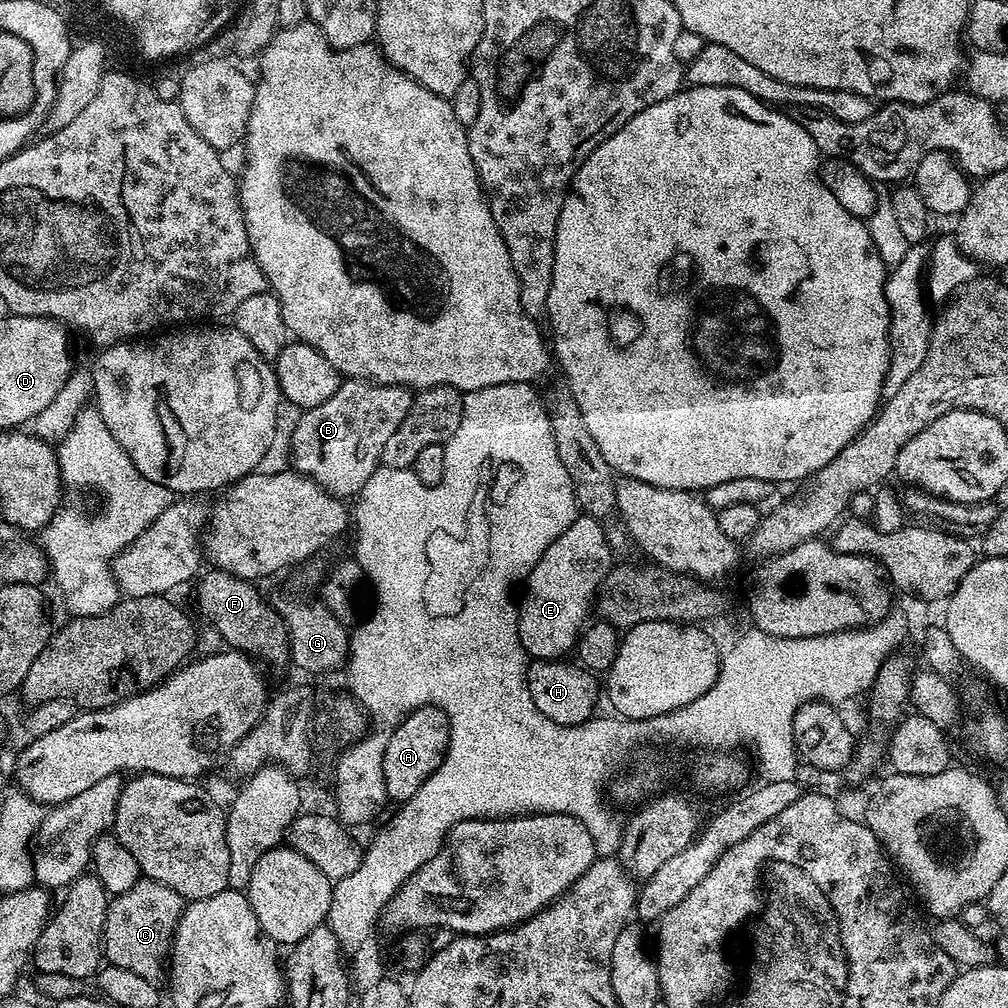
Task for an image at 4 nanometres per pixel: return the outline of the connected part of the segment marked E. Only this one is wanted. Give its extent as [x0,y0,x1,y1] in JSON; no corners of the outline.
[518,515,614,660]

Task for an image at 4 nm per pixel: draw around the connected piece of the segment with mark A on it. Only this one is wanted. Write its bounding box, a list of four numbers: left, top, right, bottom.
[382,704,450,802]

